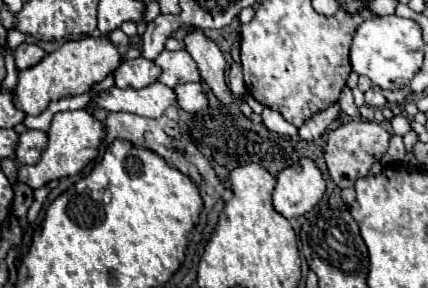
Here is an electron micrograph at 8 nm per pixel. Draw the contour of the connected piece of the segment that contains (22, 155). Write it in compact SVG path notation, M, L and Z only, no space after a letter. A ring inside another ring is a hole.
M26 131L26 133L18 135L16 159L24 165L36 163L36 159L40 159L44 143L46 143L46 133L44 131Z

